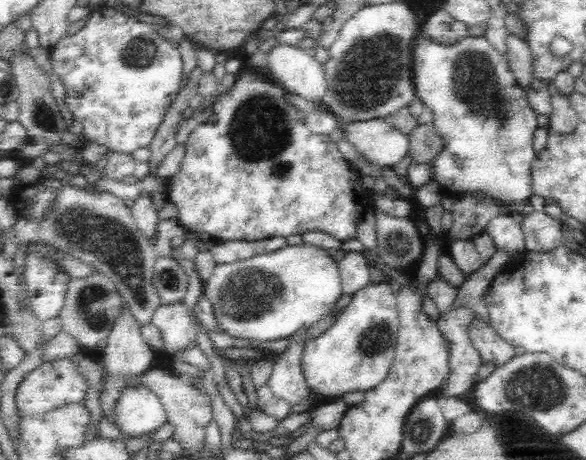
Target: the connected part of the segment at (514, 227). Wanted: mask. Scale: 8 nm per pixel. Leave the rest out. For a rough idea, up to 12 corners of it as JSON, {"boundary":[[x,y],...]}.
{"boundary":[[494,216],[485,234],[498,253],[519,255],[526,247],[520,222]]}

